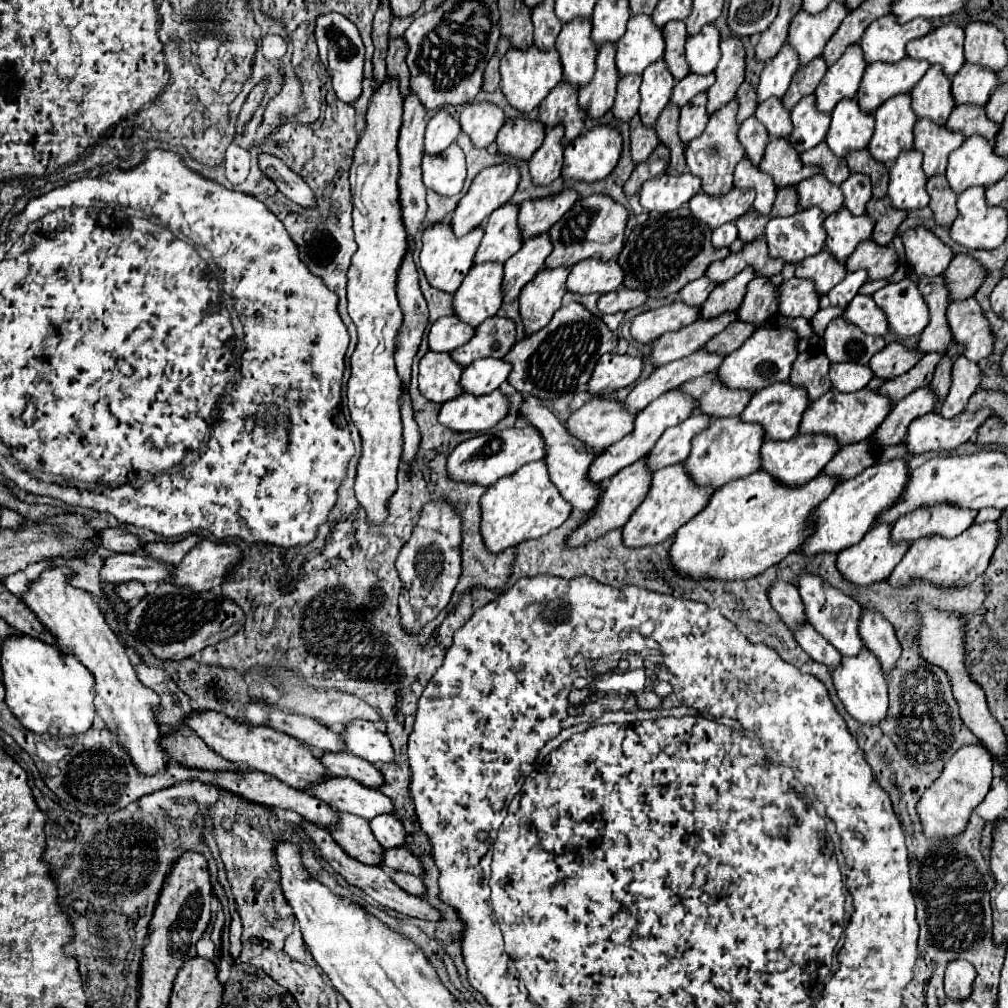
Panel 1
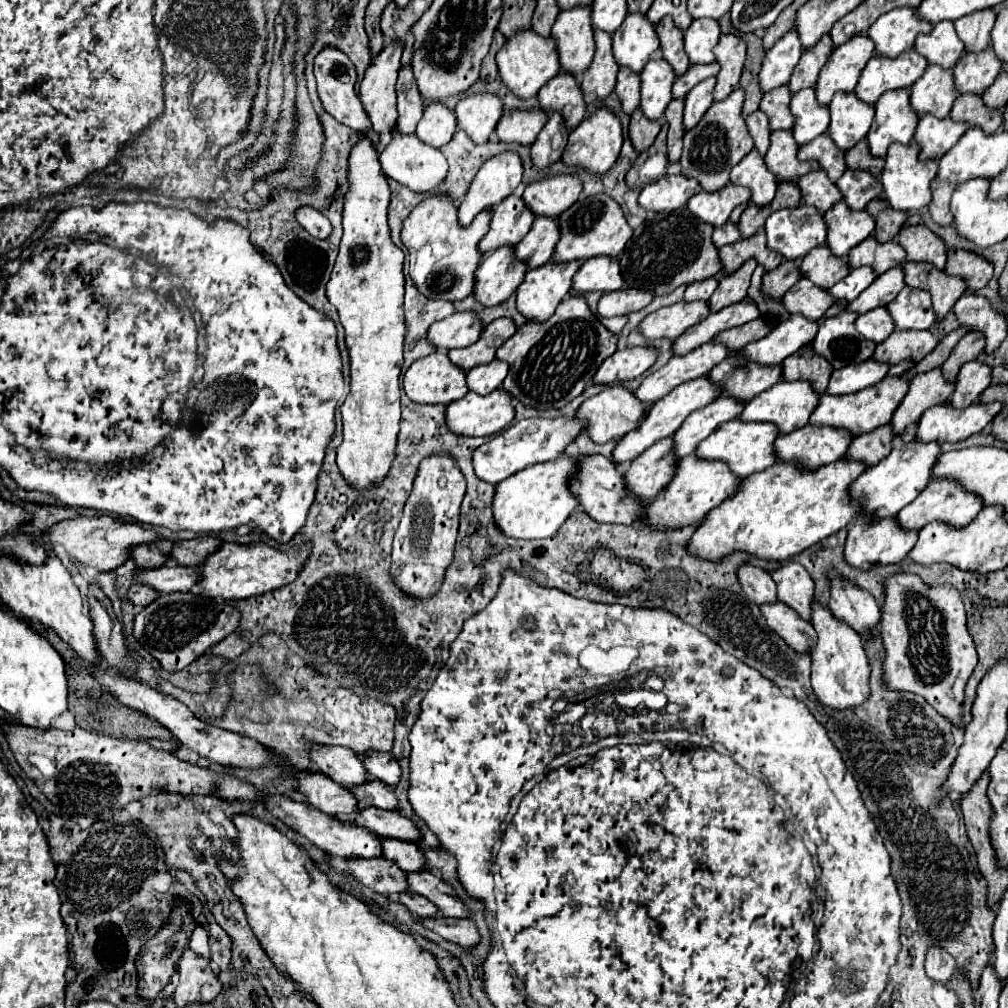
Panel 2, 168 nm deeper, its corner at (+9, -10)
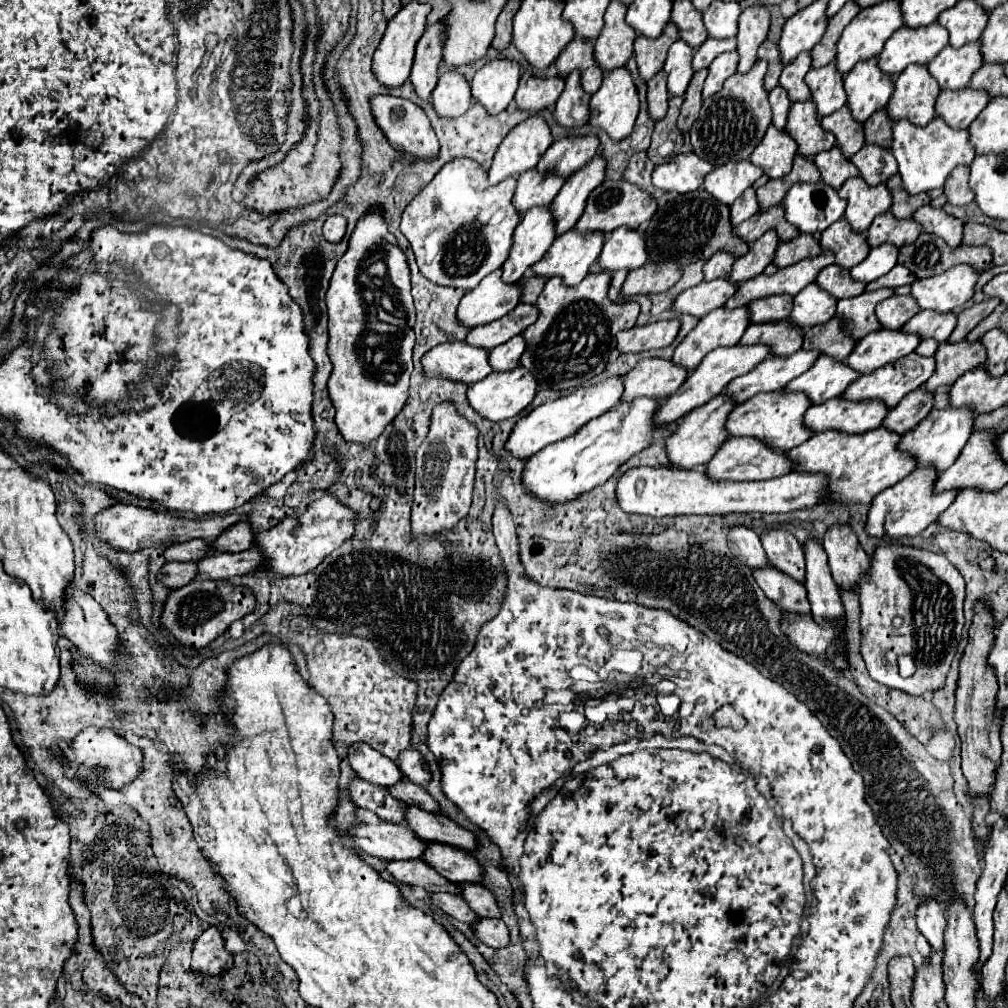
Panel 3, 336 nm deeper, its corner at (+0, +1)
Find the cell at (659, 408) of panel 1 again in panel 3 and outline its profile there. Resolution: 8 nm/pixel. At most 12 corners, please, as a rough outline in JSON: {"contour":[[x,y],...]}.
{"contour":[[763,344],[709,352],[653,414],[671,424],[751,372]]}

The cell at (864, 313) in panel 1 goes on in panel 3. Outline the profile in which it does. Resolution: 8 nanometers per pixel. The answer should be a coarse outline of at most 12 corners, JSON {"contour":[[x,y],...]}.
{"contour":[[891,296],[877,304],[877,320],[899,330],[919,312],[911,296]]}

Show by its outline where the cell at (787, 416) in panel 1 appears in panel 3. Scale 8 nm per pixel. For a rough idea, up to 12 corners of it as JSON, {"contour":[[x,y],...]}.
{"contour":[[829,356],[785,386],[811,404],[837,398],[859,374]]}

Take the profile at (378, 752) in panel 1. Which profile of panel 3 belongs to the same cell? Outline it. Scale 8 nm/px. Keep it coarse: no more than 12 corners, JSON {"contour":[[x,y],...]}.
{"contour":[[403,750],[397,766],[405,778],[425,786],[431,778],[421,754]]}

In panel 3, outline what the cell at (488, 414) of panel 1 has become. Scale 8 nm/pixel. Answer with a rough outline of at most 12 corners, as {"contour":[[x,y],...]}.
{"contour":[[517,366],[471,384],[467,400],[491,422],[513,418],[537,382]]}

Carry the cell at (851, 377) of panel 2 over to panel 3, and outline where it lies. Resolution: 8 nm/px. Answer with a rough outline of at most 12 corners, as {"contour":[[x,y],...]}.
{"contour":[[881,328],[853,348],[845,364],[859,374],[911,354],[921,340]]}

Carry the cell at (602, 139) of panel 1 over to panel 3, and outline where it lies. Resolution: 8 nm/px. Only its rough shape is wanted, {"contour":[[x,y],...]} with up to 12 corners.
{"contour":[[627,68],[605,74],[591,96],[591,126],[621,142],[639,112]]}

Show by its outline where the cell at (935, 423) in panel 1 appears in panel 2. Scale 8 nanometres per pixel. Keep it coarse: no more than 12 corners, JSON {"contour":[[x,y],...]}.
{"contour":[[1002,403],[930,407],[918,423],[924,443],[956,443],[986,429]]}

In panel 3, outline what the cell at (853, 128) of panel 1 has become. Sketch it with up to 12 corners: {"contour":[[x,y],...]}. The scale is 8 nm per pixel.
{"contour":[[877,58],[857,64],[843,82],[859,124],[883,110],[893,80]]}

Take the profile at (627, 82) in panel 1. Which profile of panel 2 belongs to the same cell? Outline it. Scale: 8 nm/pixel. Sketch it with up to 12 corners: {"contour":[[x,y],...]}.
{"contour":[[620,67],[616,93],[622,109],[640,105],[640,73]]}

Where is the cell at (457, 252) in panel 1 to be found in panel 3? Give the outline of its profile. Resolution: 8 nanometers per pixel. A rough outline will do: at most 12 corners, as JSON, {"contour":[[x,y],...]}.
{"contour":[[453,160],[403,212],[419,270],[473,290],[509,254],[517,178]]}

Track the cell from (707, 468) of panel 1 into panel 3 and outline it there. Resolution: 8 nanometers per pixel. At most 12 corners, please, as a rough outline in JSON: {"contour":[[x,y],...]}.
{"contour":[[757,394],[733,408],[731,438],[753,436],[789,452],[811,436],[801,394]]}

